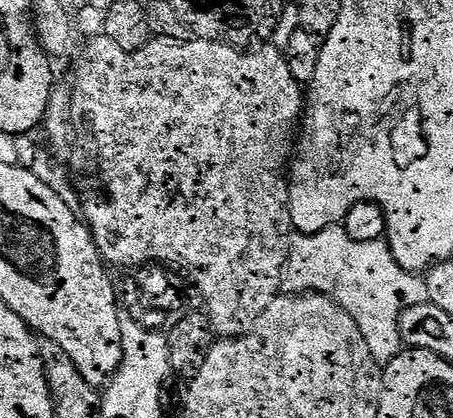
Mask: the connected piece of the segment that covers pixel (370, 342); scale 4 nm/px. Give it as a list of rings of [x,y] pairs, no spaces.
[[[336,224],[296,237],[295,258],[299,258],[299,262],[291,262],[291,274],[287,274],[287,286],[294,287],[295,294],[314,292],[333,299],[342,310],[349,312],[349,316],[353,316],[359,325],[363,342],[368,345],[369,351],[375,352],[378,360],[390,360],[400,353],[399,314],[405,306],[428,301],[427,284],[418,273],[397,264],[386,241],[358,242],[345,233],[342,225]]]

